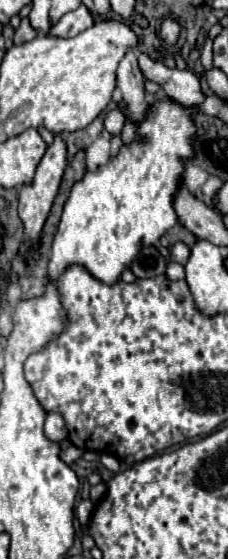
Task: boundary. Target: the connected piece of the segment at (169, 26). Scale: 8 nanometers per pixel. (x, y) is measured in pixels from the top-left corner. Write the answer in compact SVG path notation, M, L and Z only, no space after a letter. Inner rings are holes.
M165 20L165 22L163 22L163 28L161 28L161 36L163 36L169 44L173 44L173 42L177 40L177 36L179 36L179 24L173 22L173 20Z

